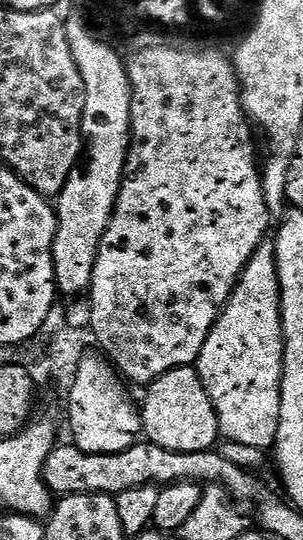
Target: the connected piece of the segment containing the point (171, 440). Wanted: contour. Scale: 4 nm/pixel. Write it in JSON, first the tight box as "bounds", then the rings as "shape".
{"bounds":[141,368,220,453],"shape":[[[194,368],[171,369],[162,373],[146,386],[145,393],[147,398],[143,405],[141,401],[141,429],[145,437],[147,433],[146,440],[150,444],[178,453],[205,453],[220,440],[215,408]]]}

